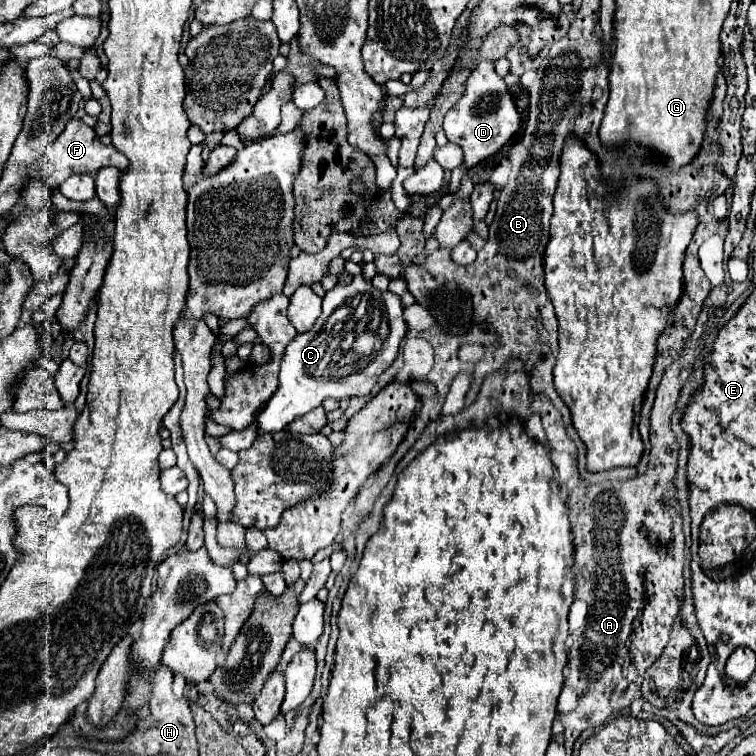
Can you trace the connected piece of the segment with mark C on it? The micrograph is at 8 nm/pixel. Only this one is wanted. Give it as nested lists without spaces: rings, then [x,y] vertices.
[[[346,261],[346,271],[352,279],[326,293],[322,315],[314,327],[308,333],[296,335],[286,347],[280,385],[256,419],[260,435],[282,431],[296,417],[320,407],[328,397],[342,401],[368,395],[378,377],[394,363],[400,343],[408,333],[400,297],[376,289],[372,281],[362,277],[362,265],[358,263]]]

